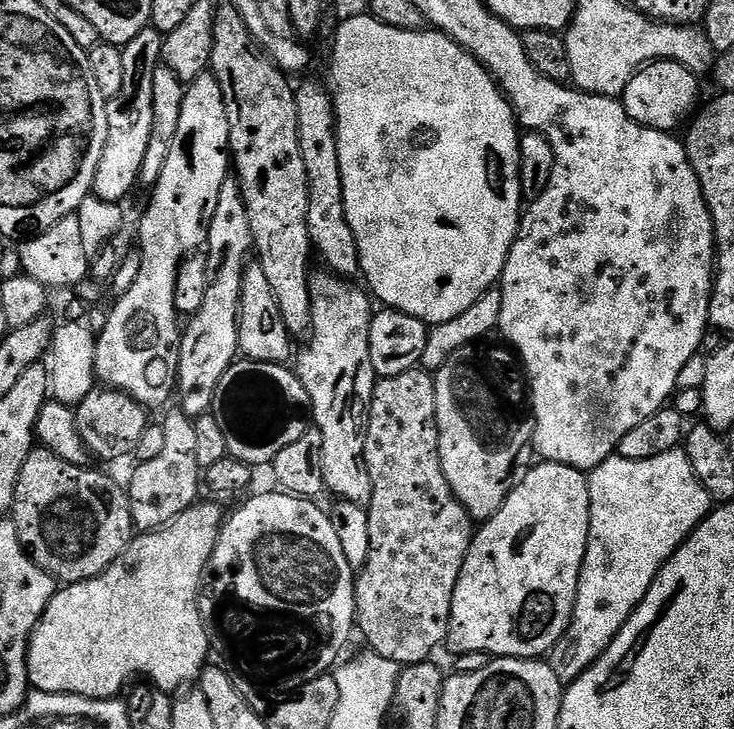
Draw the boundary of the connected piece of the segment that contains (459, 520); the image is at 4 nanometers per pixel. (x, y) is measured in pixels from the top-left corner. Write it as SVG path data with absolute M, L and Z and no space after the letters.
M417 366L406 370L397 376L385 376L377 379L376 389L368 407L364 438L364 465L370 474L372 496L366 501L368 522L370 528L370 552L355 577L356 582L356 628L364 635L364 640L371 651L382 654L382 658L390 658L390 662L398 662L401 666L422 664L433 659L432 651L443 645L448 639L448 627L452 617L452 603L454 602L454 586L458 586L458 574L462 574L462 566L466 562L466 554L472 545L474 535L474 521L468 512L454 498L450 486L446 482L446 474L442 474L440 461L440 439L438 438L438 422L436 421L436 382L431 371Z

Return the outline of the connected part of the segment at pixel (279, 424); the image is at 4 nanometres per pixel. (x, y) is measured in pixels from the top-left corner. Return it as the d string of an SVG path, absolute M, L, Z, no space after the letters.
M240 358L228 367L226 374L222 374L218 390L214 390L210 415L218 422L218 426L222 426L229 456L253 466L268 466L281 450L298 442L298 438L308 432L312 420L312 403L306 394L306 386L302 386L300 377L291 367L283 363L267 364L266 361Z

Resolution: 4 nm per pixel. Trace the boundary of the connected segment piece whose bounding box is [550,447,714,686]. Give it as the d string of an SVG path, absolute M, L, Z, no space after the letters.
M683 447L670 450L666 454L658 454L658 458L642 458L641 460L631 460L614 454L609 460L604 460L596 468L591 469L588 476L588 489L590 490L590 534L586 546L586 558L580 571L576 605L572 611L572 621L568 624L568 629L564 631L562 638L553 646L550 653L550 663L554 674L558 674L561 684L565 686L573 684L608 649L610 642L614 642L618 630L622 630L622 626L626 626L630 614L634 614L634 610L642 602L642 598L646 598L646 590L650 590L654 578L660 572L660 567L684 545L684 539L708 517L709 512L714 508L714 501L698 482L698 478L694 474L694 466L690 466L690 458L685 454Z

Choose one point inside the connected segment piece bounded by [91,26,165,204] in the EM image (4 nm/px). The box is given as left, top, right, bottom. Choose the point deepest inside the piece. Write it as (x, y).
(129, 115)

